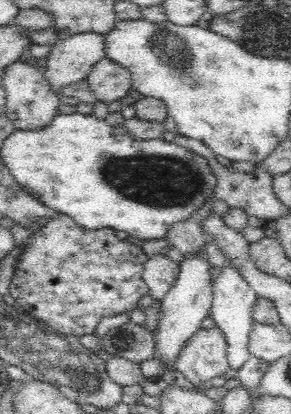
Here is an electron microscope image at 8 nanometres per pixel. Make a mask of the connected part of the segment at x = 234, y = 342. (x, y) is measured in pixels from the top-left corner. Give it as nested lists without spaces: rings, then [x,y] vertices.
[[[226,262],[221,273],[214,278],[213,303],[210,317],[215,321],[224,334],[228,343],[228,362],[231,369],[239,371],[249,360],[251,354],[248,351],[249,334],[253,330],[253,306],[257,301],[257,294],[231,262]]]

